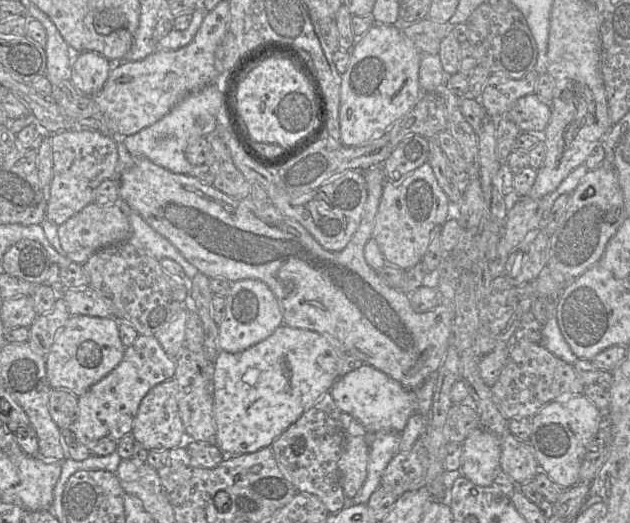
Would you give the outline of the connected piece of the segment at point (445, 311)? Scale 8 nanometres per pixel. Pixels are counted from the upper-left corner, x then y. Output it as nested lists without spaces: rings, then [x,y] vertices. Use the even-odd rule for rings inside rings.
[[[143,157],[135,158],[135,162],[131,167],[120,169],[114,178],[116,178],[119,183],[120,200],[124,201],[131,210],[136,211],[156,232],[170,241],[181,252],[186,260],[194,265],[199,272],[209,278],[224,278],[231,283],[242,279],[257,279],[264,282],[277,298],[280,311],[283,315],[284,325],[317,332],[323,335],[331,345],[338,348],[340,351],[353,355],[363,361],[364,364],[368,364],[382,371],[405,388],[415,390],[420,387],[429,376],[437,373],[446,354],[447,346],[452,334],[452,323],[455,315],[455,299],[453,306],[440,302],[430,311],[417,313],[411,307],[409,294],[387,284],[377,274],[377,272],[368,265],[364,256],[364,247],[372,238],[375,217],[385,183],[385,172],[382,165],[370,167],[363,171],[365,171],[363,175],[367,183],[367,200],[365,202],[360,224],[351,240],[342,251],[329,251],[324,249],[301,224],[282,214],[272,203],[263,206],[256,206],[250,197],[234,199],[191,175],[172,173]]]

